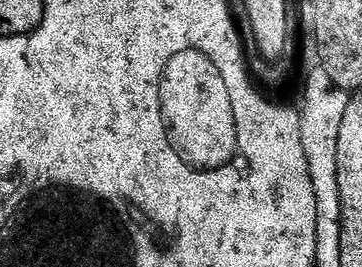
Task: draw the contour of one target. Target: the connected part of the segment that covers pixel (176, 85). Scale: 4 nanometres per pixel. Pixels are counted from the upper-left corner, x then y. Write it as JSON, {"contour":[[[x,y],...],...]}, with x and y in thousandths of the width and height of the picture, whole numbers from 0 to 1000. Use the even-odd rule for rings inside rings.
{"contour":[[[511,191],[470,217],[439,303],[439,401],[475,573],[500,584],[506,607],[530,633],[619,633],[657,581],[660,498],[644,434],[649,408],[644,337],[630,300],[610,288],[599,247],[588,243],[566,202]]]}

